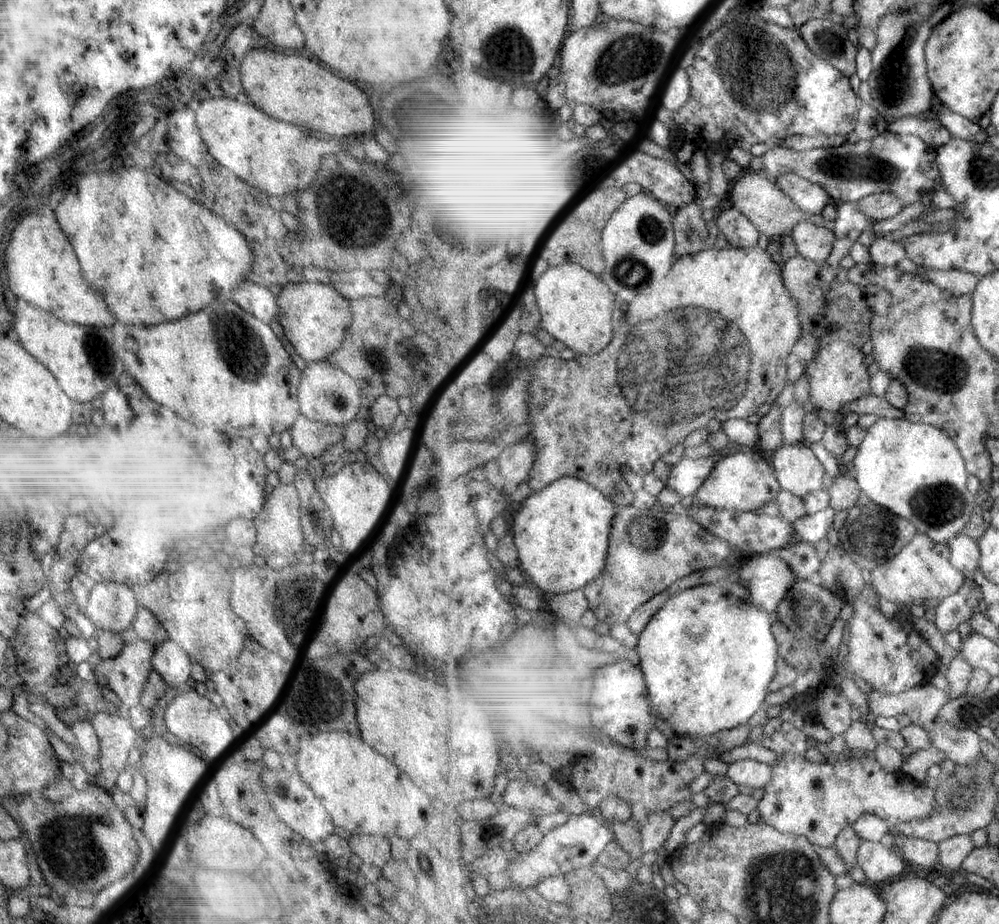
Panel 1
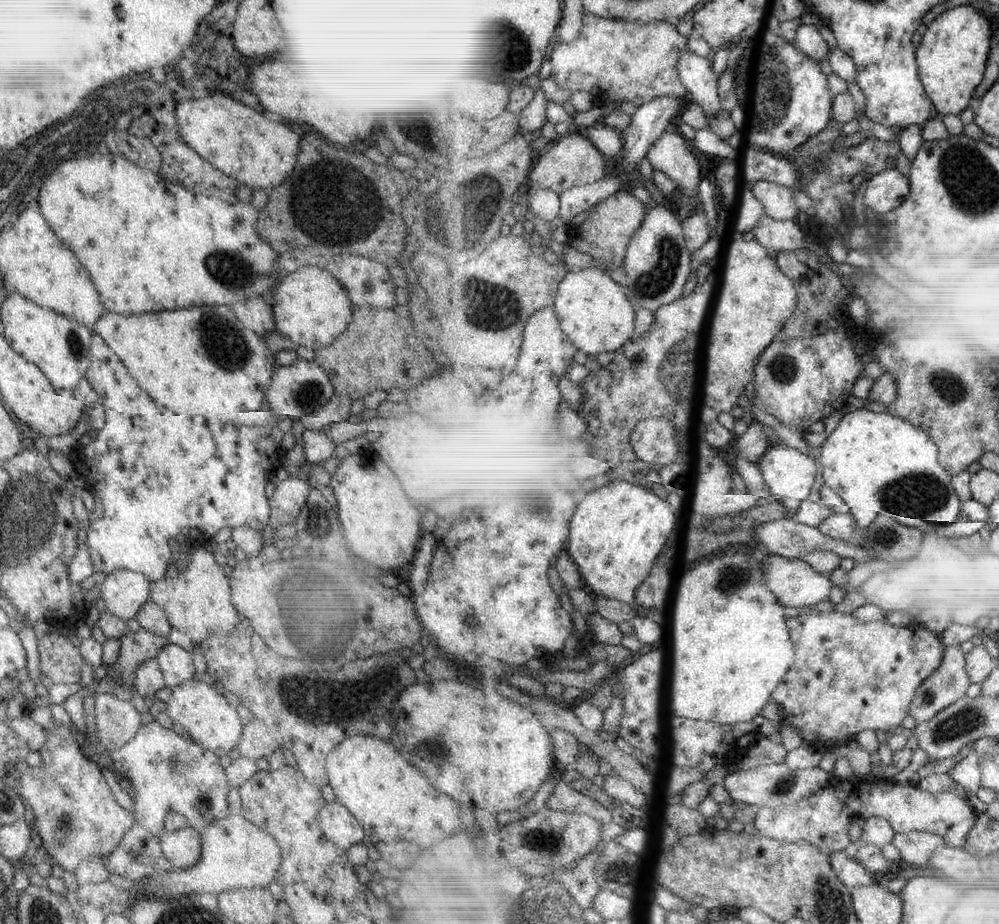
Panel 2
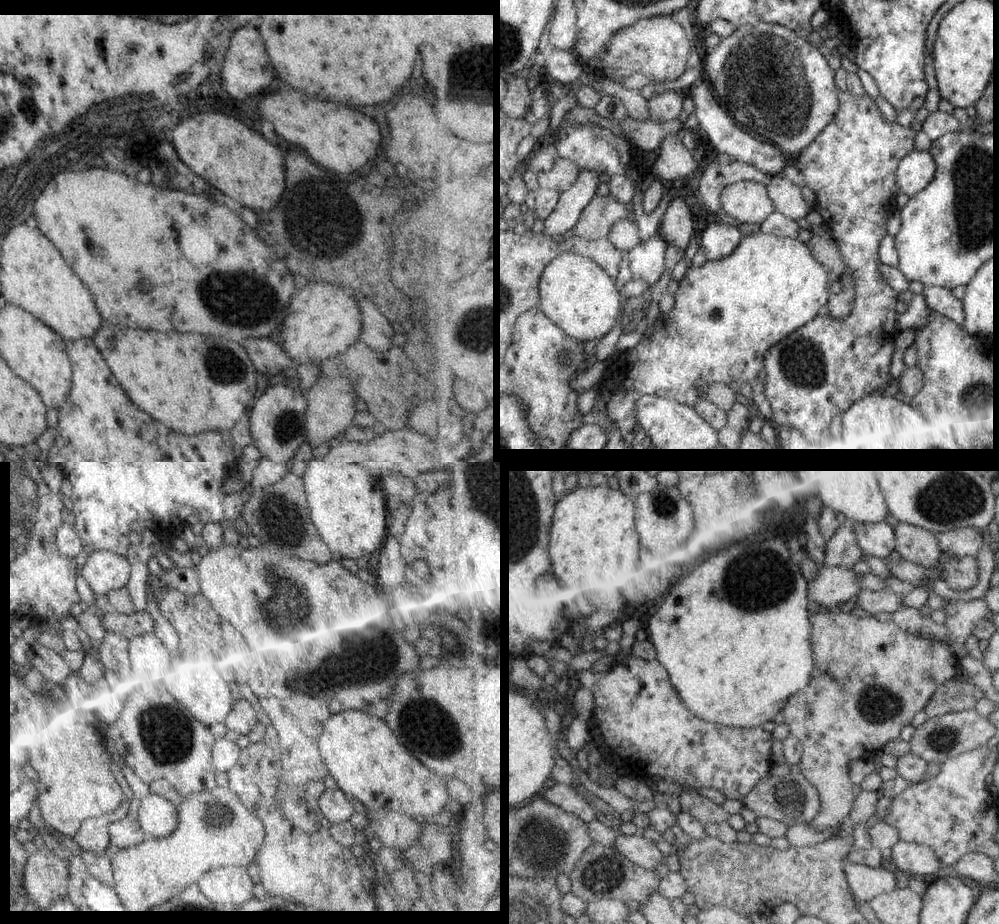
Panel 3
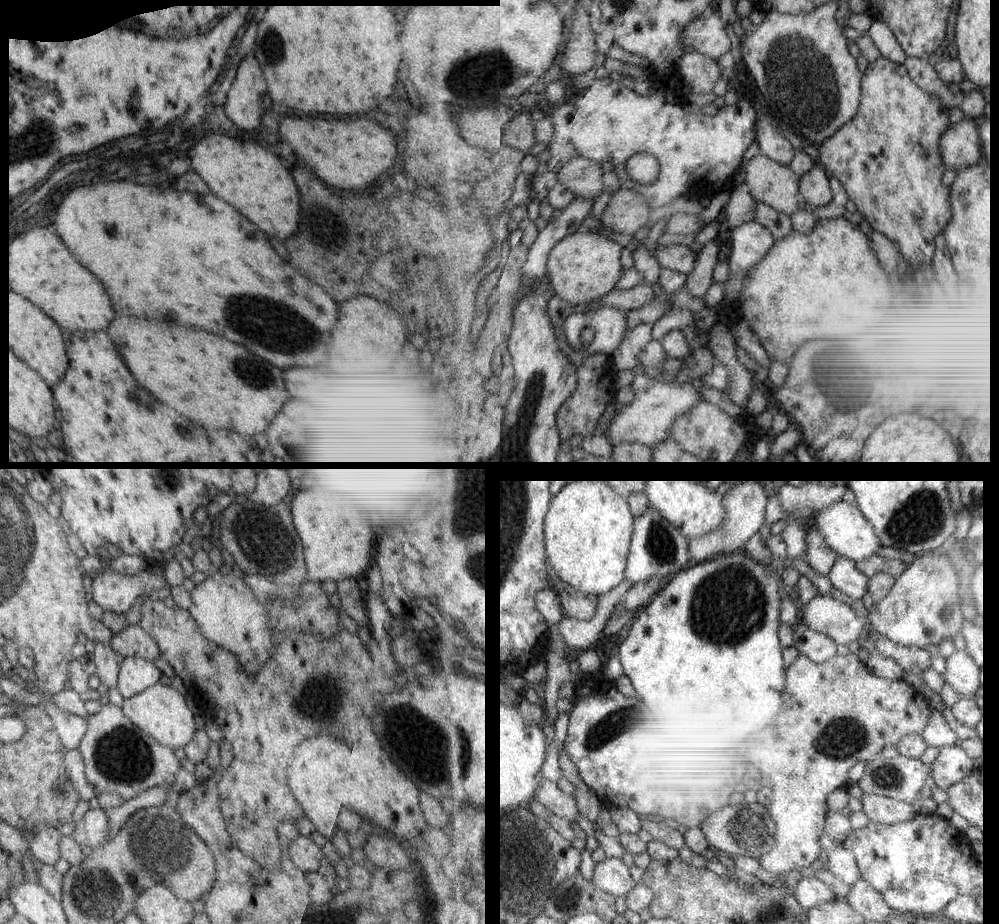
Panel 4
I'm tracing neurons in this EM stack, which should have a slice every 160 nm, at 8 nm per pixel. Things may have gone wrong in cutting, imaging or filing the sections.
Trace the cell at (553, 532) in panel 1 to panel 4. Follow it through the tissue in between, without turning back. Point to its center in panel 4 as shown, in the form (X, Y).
(588, 535)

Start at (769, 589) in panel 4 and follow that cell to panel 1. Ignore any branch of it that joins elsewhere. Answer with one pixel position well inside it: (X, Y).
(709, 656)

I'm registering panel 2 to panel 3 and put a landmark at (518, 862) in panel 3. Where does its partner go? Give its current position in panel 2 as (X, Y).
(535, 862)

